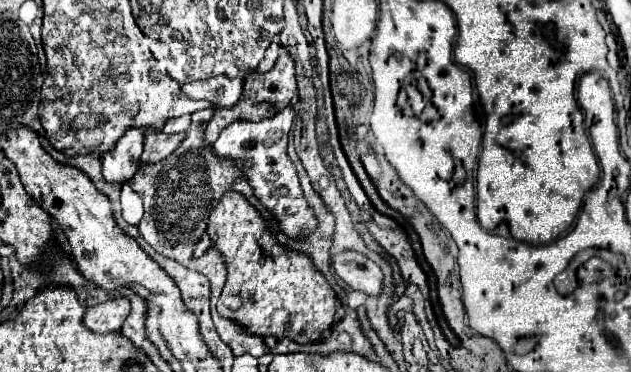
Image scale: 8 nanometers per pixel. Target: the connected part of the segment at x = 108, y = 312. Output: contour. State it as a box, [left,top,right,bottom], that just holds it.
[83,297,131,335]

